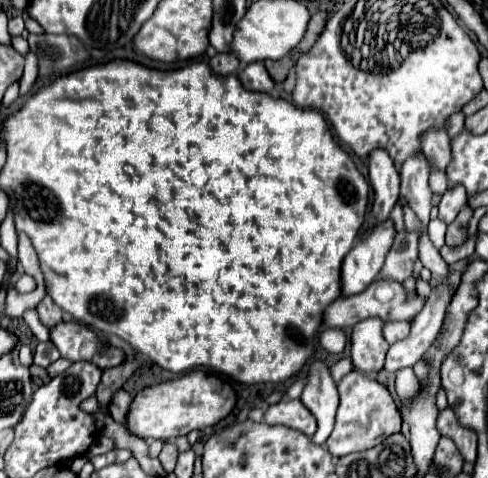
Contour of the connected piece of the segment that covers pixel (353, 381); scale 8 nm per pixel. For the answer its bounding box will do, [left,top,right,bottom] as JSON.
[325,371,401,457]

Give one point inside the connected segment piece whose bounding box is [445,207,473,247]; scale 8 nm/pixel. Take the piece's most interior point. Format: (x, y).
(455, 234)

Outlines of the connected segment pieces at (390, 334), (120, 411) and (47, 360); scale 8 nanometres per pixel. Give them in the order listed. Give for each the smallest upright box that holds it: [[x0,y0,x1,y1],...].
[[383,321,409,345],[109,389,133,427],[33,343,59,369]]

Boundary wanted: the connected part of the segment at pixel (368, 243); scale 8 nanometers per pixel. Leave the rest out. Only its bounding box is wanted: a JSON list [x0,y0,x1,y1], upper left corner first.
[341,219,395,297]

